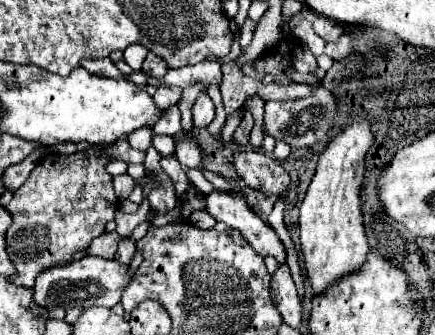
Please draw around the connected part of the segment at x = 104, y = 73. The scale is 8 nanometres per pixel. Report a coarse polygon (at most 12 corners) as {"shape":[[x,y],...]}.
{"shape":[[83,59],[81,67],[99,77],[125,79],[111,59]]}

